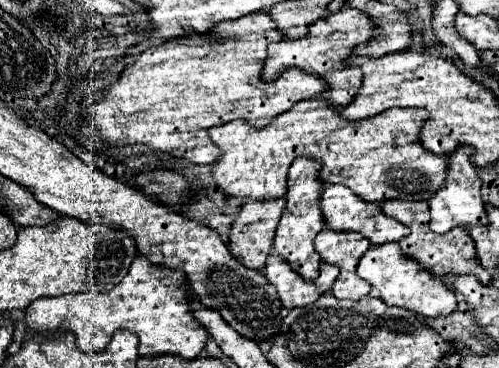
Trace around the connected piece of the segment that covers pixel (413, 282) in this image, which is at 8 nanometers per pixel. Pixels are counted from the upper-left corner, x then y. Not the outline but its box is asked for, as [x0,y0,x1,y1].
[357,243,457,317]

